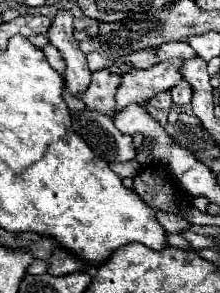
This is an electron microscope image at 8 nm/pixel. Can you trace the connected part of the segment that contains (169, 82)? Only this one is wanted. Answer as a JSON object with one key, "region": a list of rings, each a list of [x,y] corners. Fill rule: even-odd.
{"region":[[[164,60],[154,64],[154,68],[132,68],[130,72],[124,72],[116,92],[116,108],[120,110],[132,102],[144,104],[154,94],[174,88],[174,84],[182,80],[182,64],[184,60]]]}

